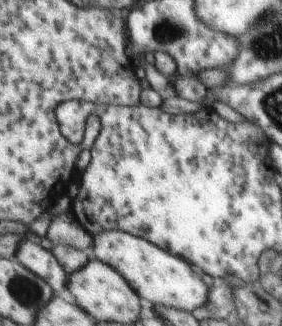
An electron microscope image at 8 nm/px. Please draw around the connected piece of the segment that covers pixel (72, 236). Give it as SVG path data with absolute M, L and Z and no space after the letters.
M59 216L50 223L45 237L53 246L68 246L85 253L88 260L95 259L91 235L78 224L70 223L64 216Z

